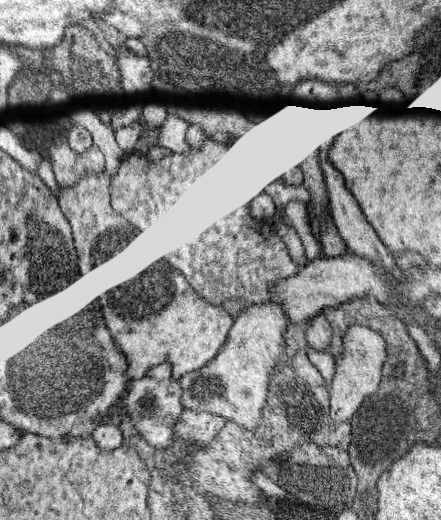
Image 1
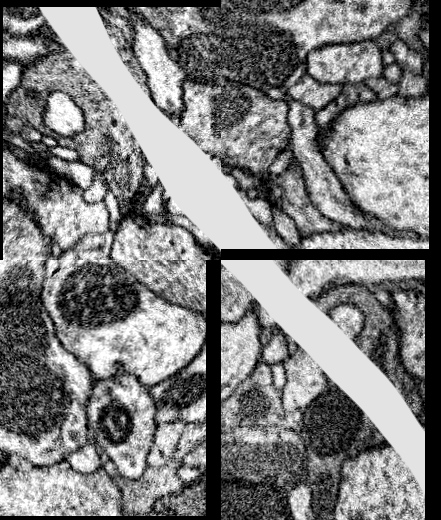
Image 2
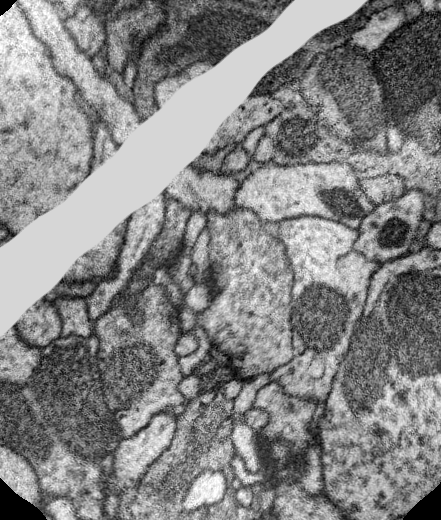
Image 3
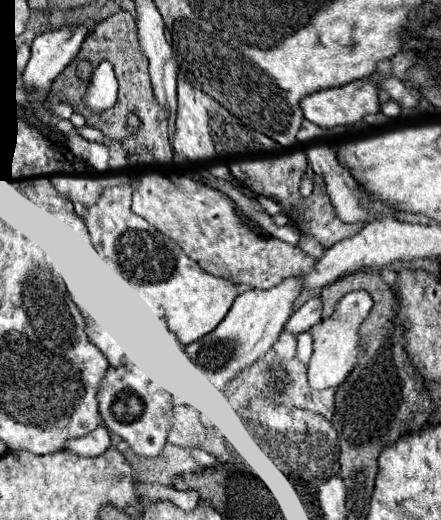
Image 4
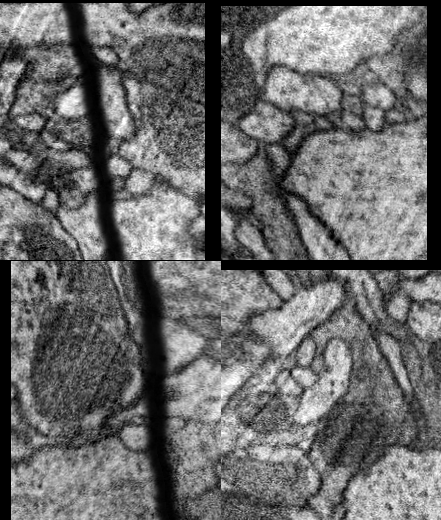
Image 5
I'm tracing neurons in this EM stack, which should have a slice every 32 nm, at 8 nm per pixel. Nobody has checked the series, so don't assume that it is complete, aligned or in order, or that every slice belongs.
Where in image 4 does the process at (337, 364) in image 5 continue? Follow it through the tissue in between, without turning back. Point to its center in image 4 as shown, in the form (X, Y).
(336, 337)

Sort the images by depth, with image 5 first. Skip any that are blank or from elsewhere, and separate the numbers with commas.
5, 1, 3, 2, 4

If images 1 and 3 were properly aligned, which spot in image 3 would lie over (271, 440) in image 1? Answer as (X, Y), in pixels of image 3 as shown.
(347, 149)

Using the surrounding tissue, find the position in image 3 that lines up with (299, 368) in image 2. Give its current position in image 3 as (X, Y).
(236, 129)

